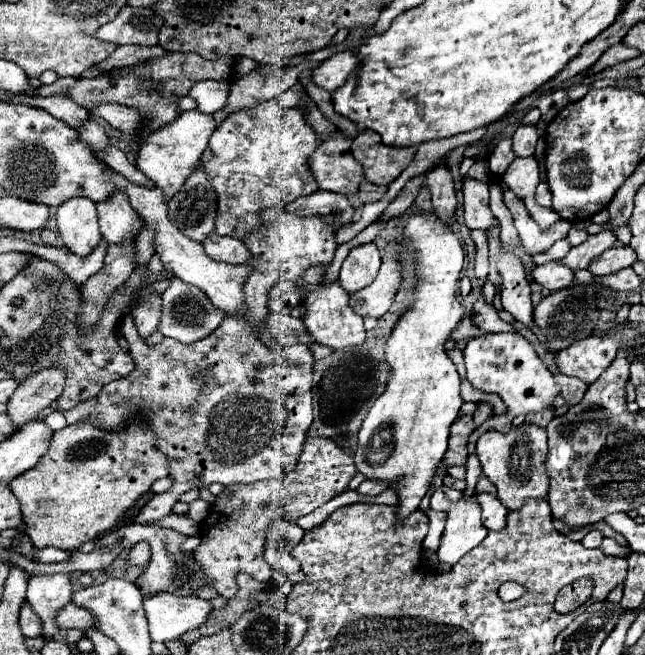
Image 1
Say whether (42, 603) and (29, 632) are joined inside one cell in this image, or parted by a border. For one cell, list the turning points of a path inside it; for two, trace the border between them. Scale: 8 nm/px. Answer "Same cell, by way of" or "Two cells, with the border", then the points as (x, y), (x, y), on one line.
Two cells, with the border (26, 600), (31, 604), (31, 607), (35, 610), (35, 613), (41, 618), (41, 621), (43, 621), (44, 623), (44, 638)

